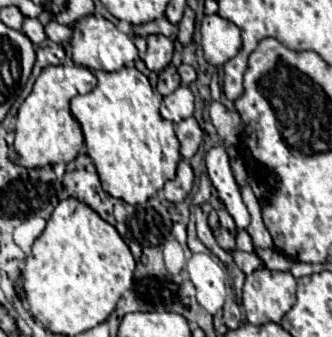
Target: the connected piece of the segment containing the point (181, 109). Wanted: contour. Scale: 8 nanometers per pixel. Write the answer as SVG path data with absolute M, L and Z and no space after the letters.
M179 86L173 94L163 98L161 116L173 124L193 116L193 94L187 86Z

